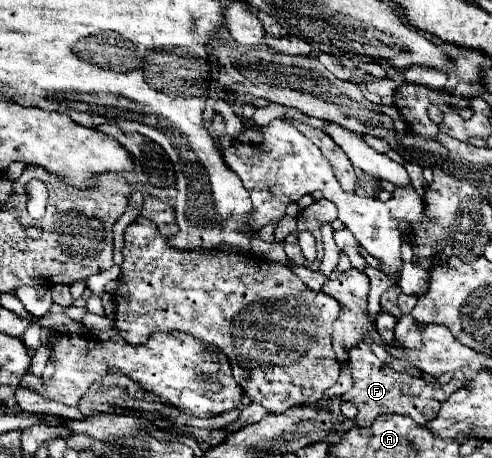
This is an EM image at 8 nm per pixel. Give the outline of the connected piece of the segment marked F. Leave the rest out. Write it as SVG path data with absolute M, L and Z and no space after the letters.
M358 344L356 348L352 348L348 358L348 368L352 372L354 388L346 392L342 400L350 400L358 408L358 414L356 414L358 426L372 424L374 418L378 418L380 414L410 416L414 422L424 426L428 420L436 416L436 410L442 404L440 398L448 398L452 392L456 392L458 388L466 384L464 378L454 378L448 384L432 384L422 378L414 378L410 374L400 374L392 370L388 364L380 362L368 344Z

